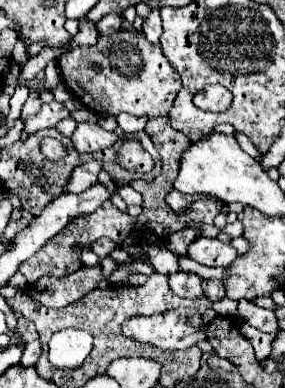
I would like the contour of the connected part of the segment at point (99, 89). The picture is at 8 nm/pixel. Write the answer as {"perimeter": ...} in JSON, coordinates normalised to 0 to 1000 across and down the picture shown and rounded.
{"perimeter":[[[407,80],[400,90],[344,95],[337,116],[267,121],[204,147],[204,168],[218,178],[225,214],[295,265],[295,276],[393,302],[428,286],[484,302],[589,296],[604,260],[639,224],[632,193],[604,178],[561,116],[533,116],[498,85],[477,80]]]}

